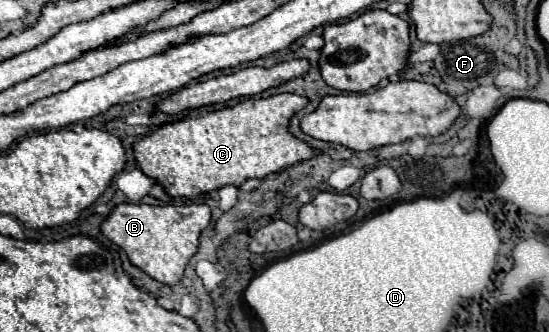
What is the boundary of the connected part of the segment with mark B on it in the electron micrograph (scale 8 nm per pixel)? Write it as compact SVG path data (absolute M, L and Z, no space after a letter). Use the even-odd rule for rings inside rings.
M135 202L117 204L111 214L101 224L103 236L113 244L123 248L129 262L143 270L147 276L175 286L183 278L187 260L197 252L199 234L207 228L211 220L211 210L207 204L185 204L185 206L147 206Z

